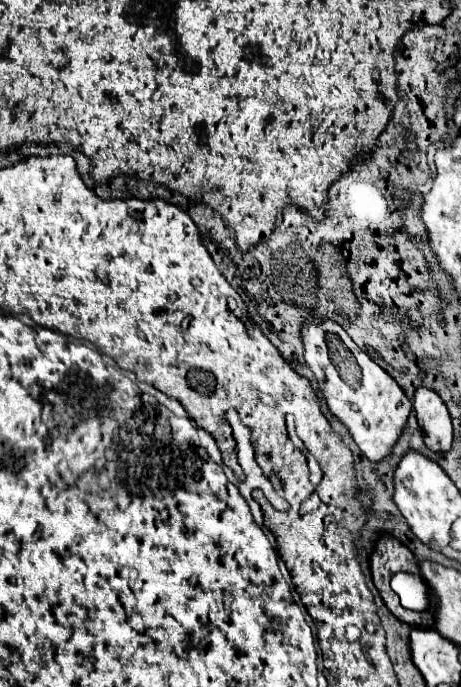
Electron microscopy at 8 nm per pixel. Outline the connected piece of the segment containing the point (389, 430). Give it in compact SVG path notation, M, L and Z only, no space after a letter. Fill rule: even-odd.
M313 320L313 324L319 324L319 334L313 340L307 340L307 336L303 336L303 346L305 346L305 362L307 366L313 370L319 388L323 390L323 396L327 398L327 406L329 410L343 422L349 426L351 436L355 440L355 444L359 446L359 450L363 452L363 456L371 462L379 462L383 458L387 458L395 446L395 442L399 440L409 412L411 412L411 402L405 396L405 392L399 388L399 384L381 368L377 366L351 338L349 334L335 322L331 320ZM327 334L337 334L341 338L341 342L353 352L357 364L363 370L363 380L359 388L349 388L341 378L339 372L335 370L335 366L329 360L327 354L327 344L325 344L325 336Z

